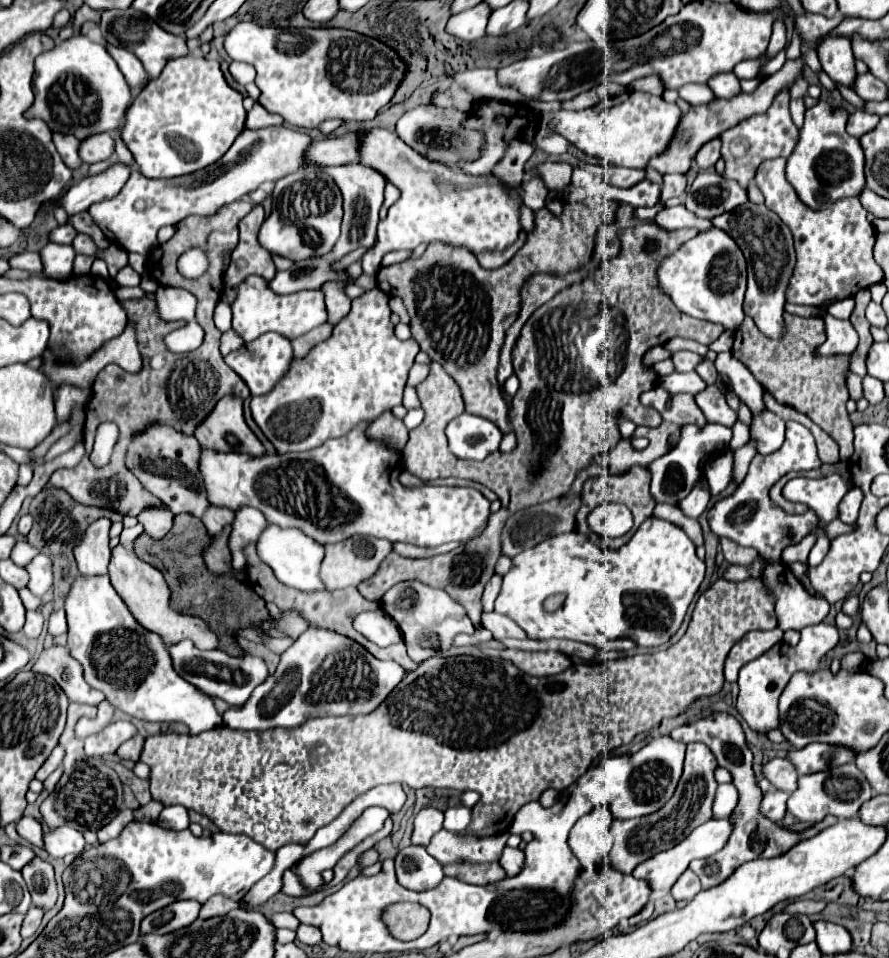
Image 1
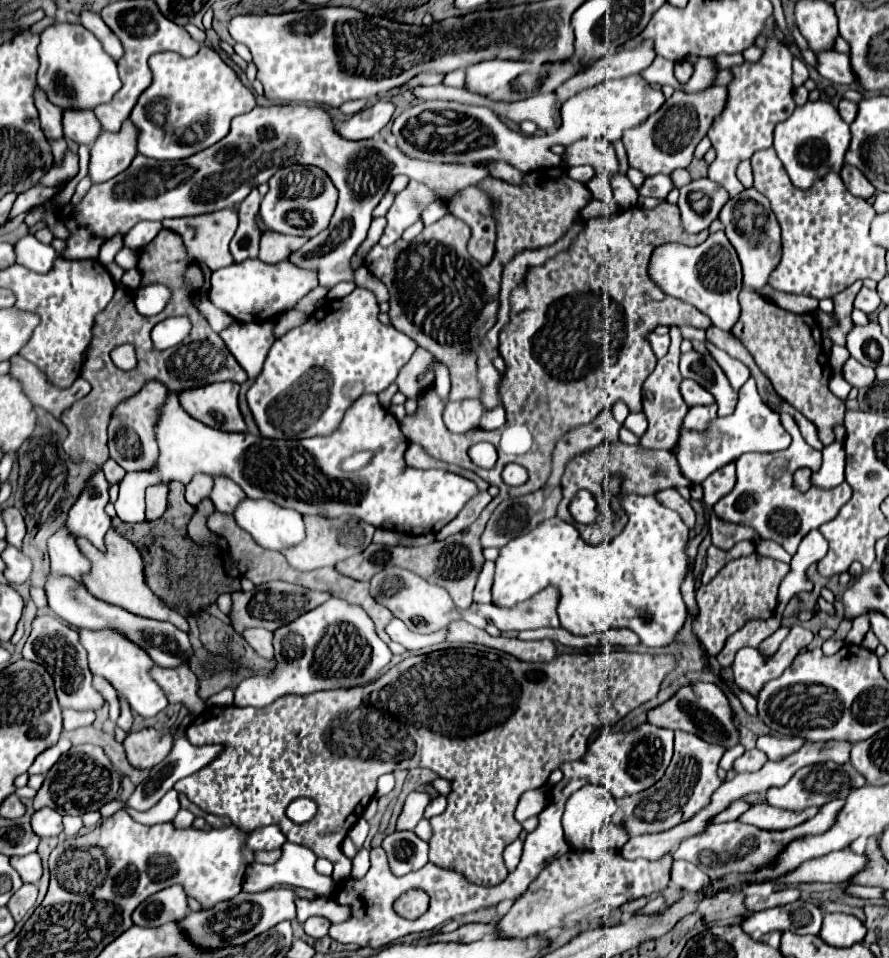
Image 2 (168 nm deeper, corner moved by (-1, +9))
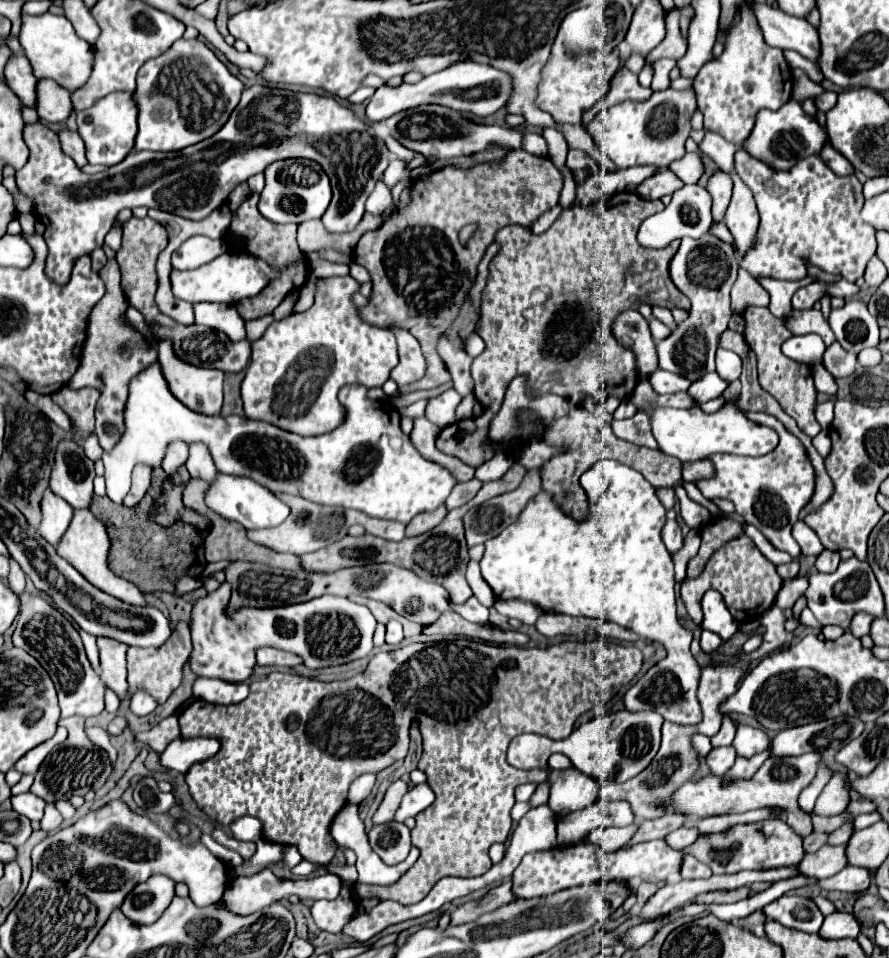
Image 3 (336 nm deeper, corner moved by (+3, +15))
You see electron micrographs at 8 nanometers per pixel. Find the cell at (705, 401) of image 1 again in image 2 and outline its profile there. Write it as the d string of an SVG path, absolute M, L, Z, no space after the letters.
M682 380L680 392L682 392L682 398L688 402L688 406L716 404L716 398L708 390L704 390L698 382L692 382L692 380Z

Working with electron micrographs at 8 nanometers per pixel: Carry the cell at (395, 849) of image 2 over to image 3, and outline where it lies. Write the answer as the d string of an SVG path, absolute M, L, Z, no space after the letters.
M388 822L380 826L372 826L368 832L368 840L372 850L382 858L386 864L398 864L402 862L410 848L410 830L400 822Z

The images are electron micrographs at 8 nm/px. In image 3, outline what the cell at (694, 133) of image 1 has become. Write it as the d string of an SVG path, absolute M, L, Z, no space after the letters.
M662 90L654 92L644 102L620 102L612 108L596 114L596 118L586 126L588 134L594 138L602 154L606 154L618 168L646 166L654 164L658 168L668 168L672 160L684 156L684 140L690 134L690 116L696 110L696 96L688 90Z

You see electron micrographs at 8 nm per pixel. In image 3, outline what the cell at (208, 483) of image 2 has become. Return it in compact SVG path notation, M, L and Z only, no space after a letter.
M172 442L172 444L168 444L166 452L168 452L168 454L166 454L164 460L162 460L162 468L164 468L168 474L174 474L176 468L178 468L180 464L184 464L186 458L188 458L188 444L184 444L184 442Z

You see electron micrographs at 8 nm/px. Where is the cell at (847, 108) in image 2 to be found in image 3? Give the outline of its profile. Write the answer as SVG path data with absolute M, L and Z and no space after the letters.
M822 92L820 96L814 98L814 104L818 110L828 112L828 108L832 108L832 104L836 104L836 94L834 92Z

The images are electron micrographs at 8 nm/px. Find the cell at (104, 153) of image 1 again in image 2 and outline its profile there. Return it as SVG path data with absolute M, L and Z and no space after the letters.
M64 112L64 136L76 144L94 144L102 134L102 124L94 112Z

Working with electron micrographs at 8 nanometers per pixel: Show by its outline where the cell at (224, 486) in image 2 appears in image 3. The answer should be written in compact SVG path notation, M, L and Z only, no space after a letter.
M192 442L188 446L190 454L186 460L186 468L190 472L190 476L200 476L206 482L212 482L212 476L216 476L216 466L212 462L212 456L208 452L208 448L200 442Z

